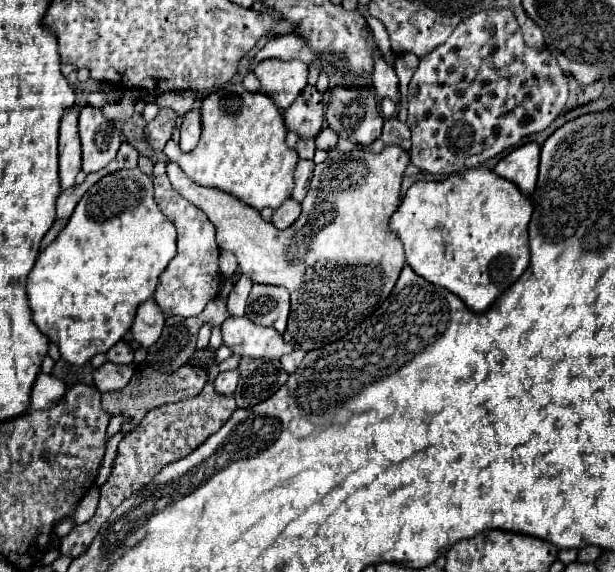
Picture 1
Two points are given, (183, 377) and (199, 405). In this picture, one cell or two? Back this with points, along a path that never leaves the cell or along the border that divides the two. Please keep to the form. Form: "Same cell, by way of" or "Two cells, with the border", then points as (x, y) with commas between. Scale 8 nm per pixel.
Two cells, with the border (125, 435), (128, 435), (128, 432), (136, 428), (152, 408), (158, 408), (162, 404), (171, 404), (193, 398), (202, 392), (208, 382)

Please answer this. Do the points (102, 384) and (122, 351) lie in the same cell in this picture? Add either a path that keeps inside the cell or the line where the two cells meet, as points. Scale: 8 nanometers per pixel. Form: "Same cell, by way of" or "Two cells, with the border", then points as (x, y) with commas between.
Two cells, with the border (107, 361), (121, 365), (133, 364), (134, 362)

